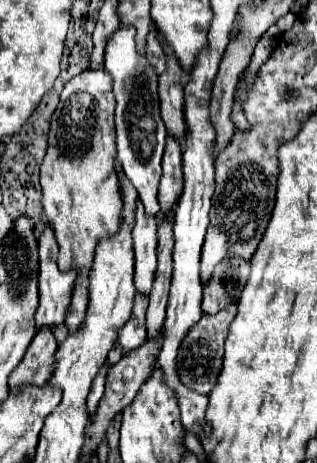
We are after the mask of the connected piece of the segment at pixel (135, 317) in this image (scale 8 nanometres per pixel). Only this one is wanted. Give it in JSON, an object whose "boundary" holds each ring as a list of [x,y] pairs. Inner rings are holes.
{"boundary":[[[136,295],[132,317],[126,321],[126,325],[118,333],[118,345],[122,347],[122,353],[132,353],[146,341],[146,327],[144,327],[144,315],[148,307],[148,297]]]}

